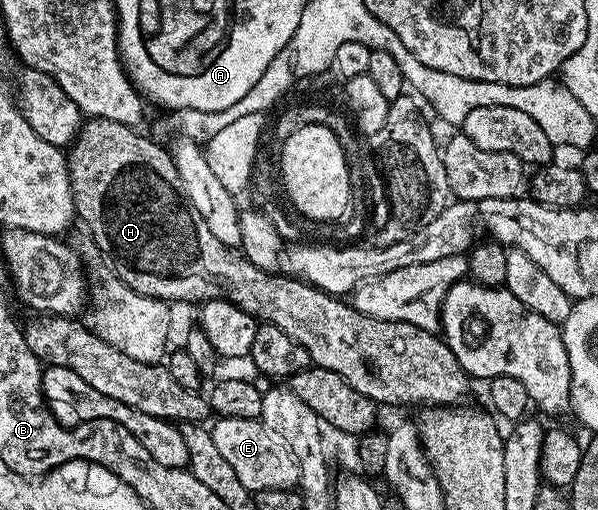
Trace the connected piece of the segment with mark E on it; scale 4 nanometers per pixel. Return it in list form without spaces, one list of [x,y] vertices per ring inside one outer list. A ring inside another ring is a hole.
[[[231,417],[218,418],[216,422],[211,427],[215,446],[249,491],[270,491],[279,485],[293,485],[298,482],[299,472],[293,450],[285,444],[283,437],[279,437],[279,433],[267,429],[260,419]]]

